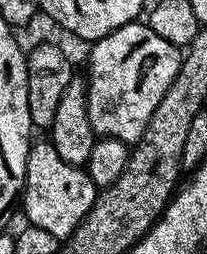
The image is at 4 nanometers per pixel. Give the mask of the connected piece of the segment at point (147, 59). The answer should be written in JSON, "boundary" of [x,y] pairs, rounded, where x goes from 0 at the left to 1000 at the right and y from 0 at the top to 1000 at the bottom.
{"boundary":[[[696,83],[618,87],[594,110],[556,110],[517,142],[444,169],[430,213],[430,291],[420,287],[420,457],[440,472],[440,504],[469,543],[551,543],[652,567],[691,535],[710,504],[710,472],[729,472],[729,441],[768,425],[768,394],[826,346],[826,315],[874,264],[879,201],[850,181],[807,173],[787,142],[749,142]]]}

